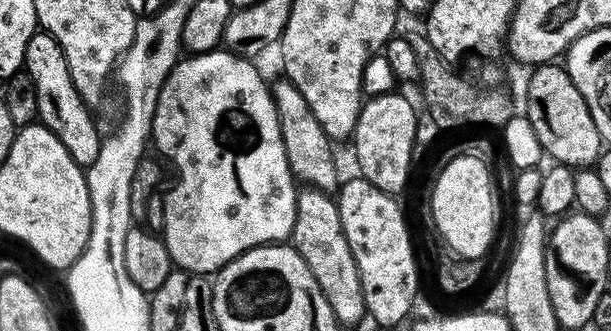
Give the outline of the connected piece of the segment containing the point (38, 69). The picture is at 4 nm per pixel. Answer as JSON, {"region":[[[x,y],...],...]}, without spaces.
{"region":[[[35,32],[32,40],[28,40],[25,73],[32,76],[32,84],[36,84],[36,100],[38,101],[38,118],[41,125],[48,127],[68,148],[68,156],[76,160],[83,168],[96,164],[96,156],[100,156],[103,135],[98,134],[98,126],[94,123],[91,107],[84,104],[80,92],[76,92],[76,84],[72,84],[72,76],[68,76],[68,64],[64,60],[64,52],[60,52],[60,44],[51,34]]]}

